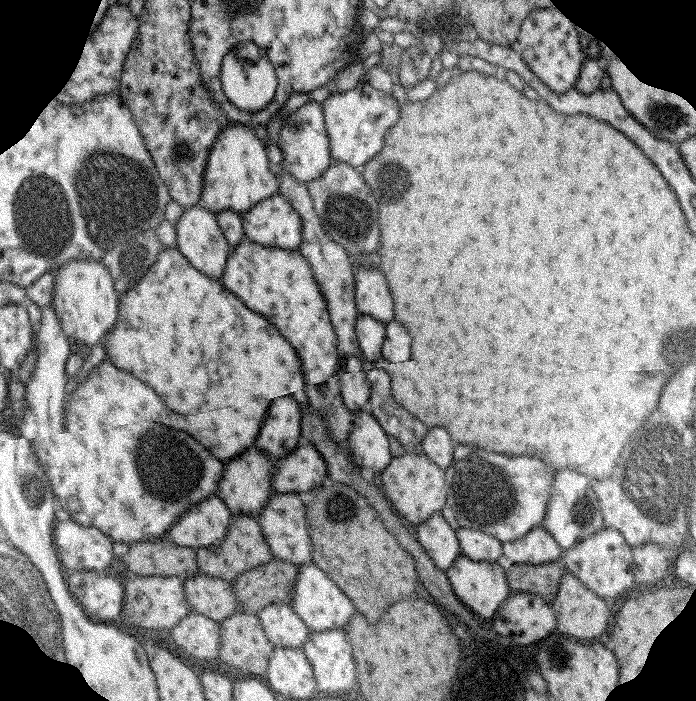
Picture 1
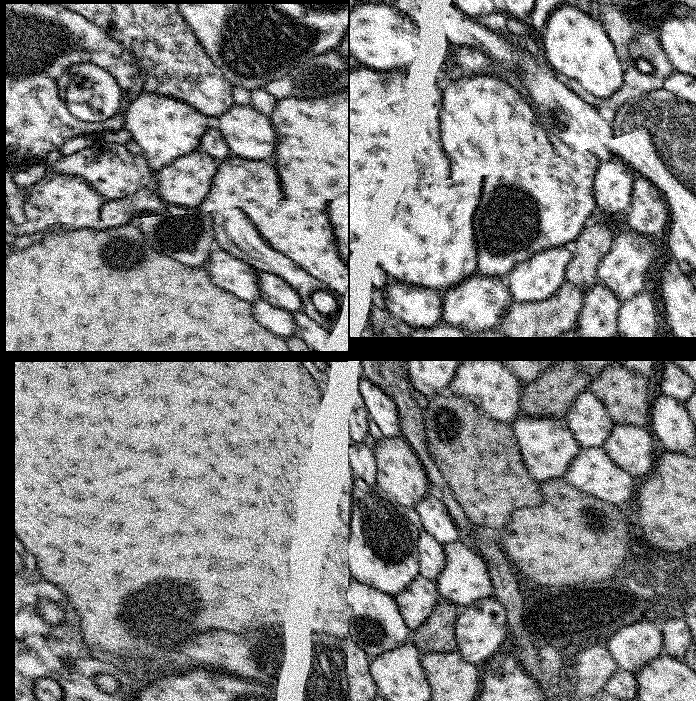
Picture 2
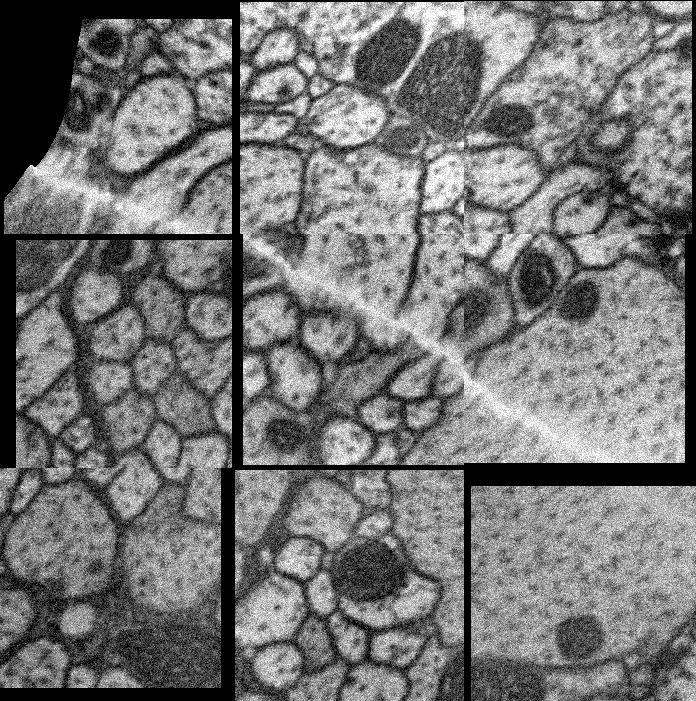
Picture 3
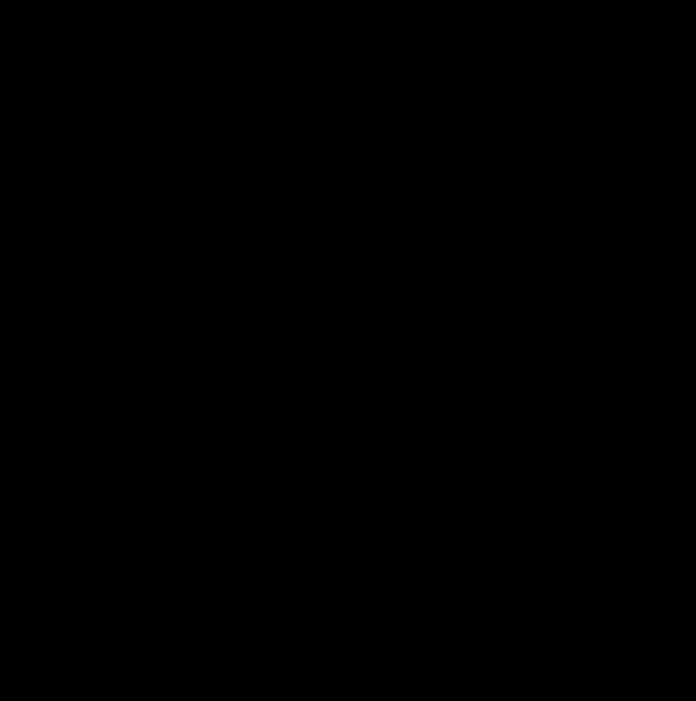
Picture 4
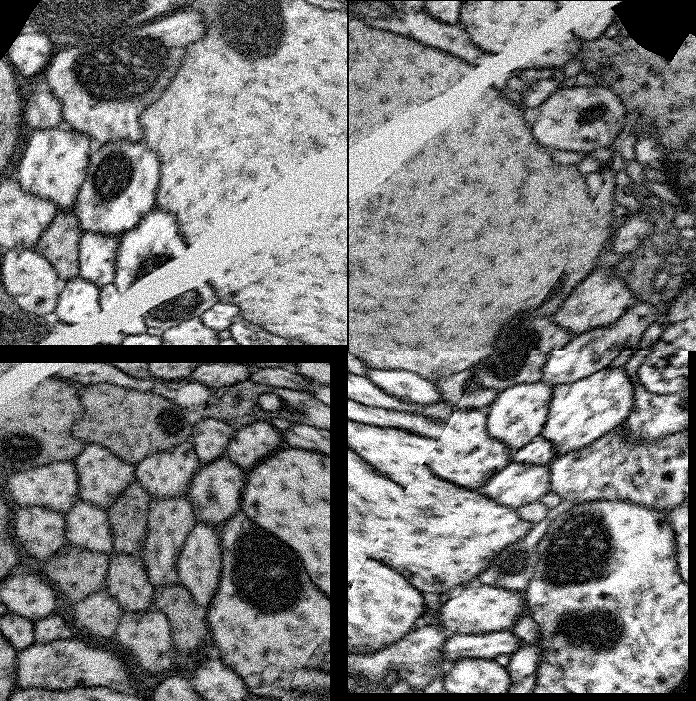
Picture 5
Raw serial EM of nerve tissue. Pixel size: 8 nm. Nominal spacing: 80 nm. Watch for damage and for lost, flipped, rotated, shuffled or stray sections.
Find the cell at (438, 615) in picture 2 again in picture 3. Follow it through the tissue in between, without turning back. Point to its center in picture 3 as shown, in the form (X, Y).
(312, 639)

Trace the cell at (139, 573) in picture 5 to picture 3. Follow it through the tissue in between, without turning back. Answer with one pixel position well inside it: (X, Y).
(154, 364)

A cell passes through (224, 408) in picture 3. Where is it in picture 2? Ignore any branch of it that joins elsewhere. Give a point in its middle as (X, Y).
(486, 383)

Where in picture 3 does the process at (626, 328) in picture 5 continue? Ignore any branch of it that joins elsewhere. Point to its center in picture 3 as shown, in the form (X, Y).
(576, 217)

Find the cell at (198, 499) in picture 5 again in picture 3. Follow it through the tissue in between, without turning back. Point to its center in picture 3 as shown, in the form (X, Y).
(264, 319)

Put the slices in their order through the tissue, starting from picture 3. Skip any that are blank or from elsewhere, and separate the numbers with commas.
3, 1, 2, 5

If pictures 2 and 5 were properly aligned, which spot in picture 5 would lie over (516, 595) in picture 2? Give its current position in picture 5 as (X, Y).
(27, 327)

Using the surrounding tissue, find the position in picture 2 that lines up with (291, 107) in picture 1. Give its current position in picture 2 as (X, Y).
(90, 142)

